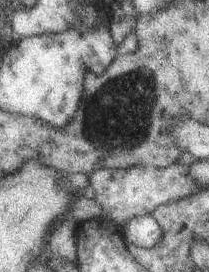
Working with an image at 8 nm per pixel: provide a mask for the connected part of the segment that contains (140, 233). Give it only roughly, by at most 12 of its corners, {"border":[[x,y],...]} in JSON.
{"border":[[151,215],[130,218],[119,229],[126,242],[158,246],[162,230]]}

